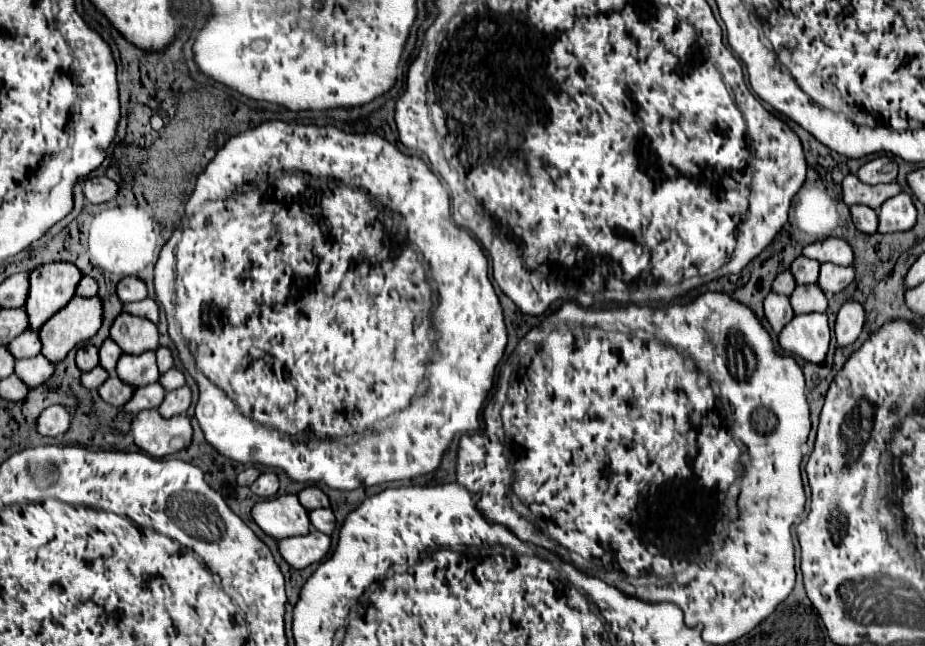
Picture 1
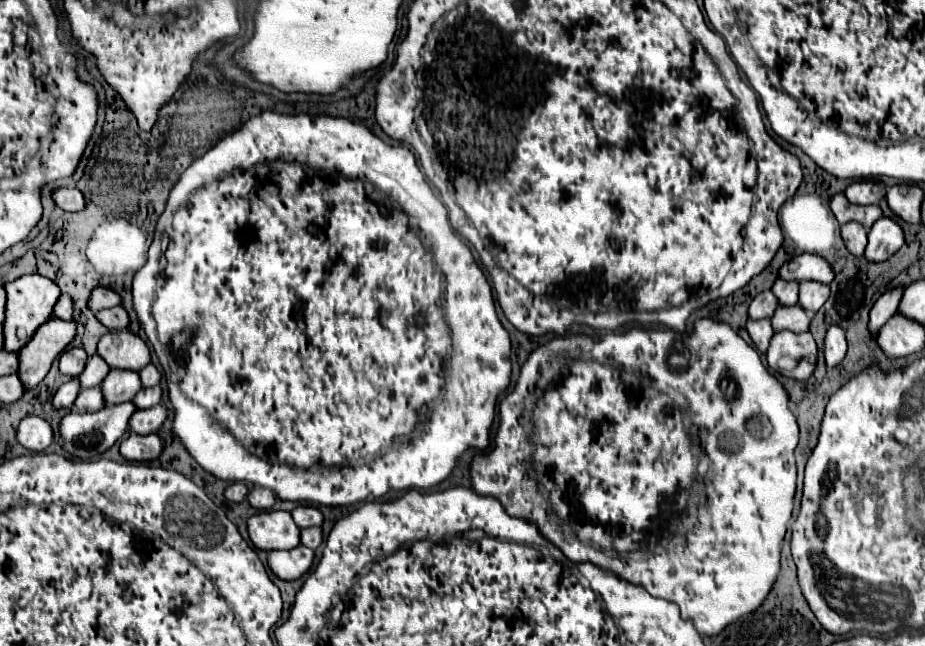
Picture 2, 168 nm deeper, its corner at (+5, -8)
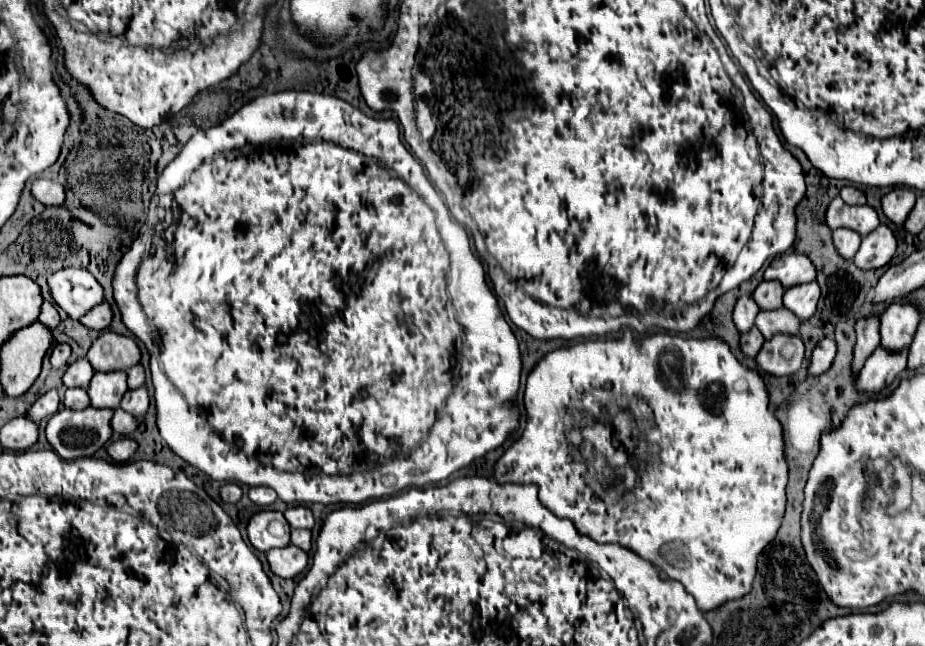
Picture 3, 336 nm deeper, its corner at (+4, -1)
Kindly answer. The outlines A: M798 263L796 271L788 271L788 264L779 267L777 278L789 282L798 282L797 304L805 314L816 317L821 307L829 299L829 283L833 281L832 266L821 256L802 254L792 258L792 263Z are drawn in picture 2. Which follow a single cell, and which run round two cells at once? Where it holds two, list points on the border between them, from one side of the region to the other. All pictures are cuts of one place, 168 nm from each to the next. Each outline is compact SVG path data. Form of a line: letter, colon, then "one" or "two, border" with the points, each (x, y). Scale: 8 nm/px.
A: two, border (799, 284), (802, 281), (816, 281), (828, 284)

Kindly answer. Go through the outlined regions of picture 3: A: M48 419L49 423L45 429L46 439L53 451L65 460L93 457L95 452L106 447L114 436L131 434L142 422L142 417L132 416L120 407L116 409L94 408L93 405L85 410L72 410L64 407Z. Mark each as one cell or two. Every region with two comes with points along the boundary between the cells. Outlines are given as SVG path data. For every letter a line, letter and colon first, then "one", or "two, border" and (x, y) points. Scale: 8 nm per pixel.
A: two, border (115, 409), (109, 421), (109, 425), (115, 435)

